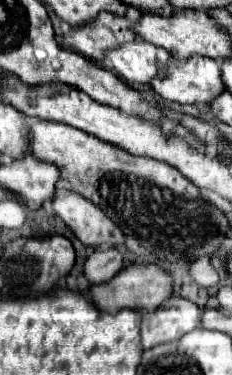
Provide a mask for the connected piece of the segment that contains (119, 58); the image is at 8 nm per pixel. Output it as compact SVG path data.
M140 38L110 48L104 54L104 62L126 82L148 82L150 76L154 76L156 72L156 62L172 60L166 50Z

